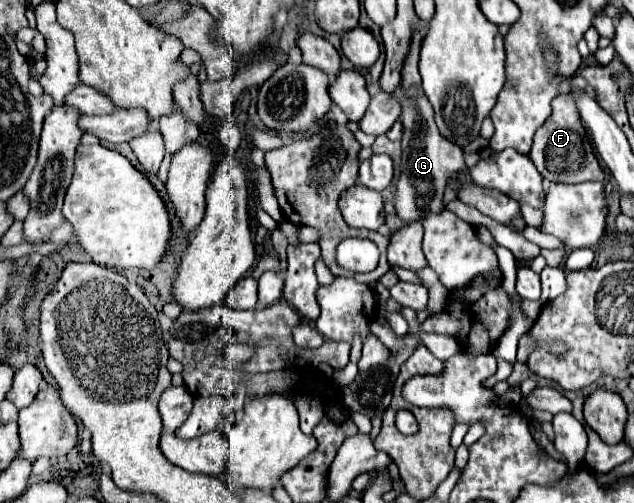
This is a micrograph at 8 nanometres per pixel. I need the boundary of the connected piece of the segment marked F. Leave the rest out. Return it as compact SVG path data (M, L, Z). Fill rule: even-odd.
M558 95L552 101L550 119L536 131L530 159L546 181L556 183L582 183L582 181L604 181L604 171L598 165L592 143L586 137L586 131L580 123L578 111L570 97Z

